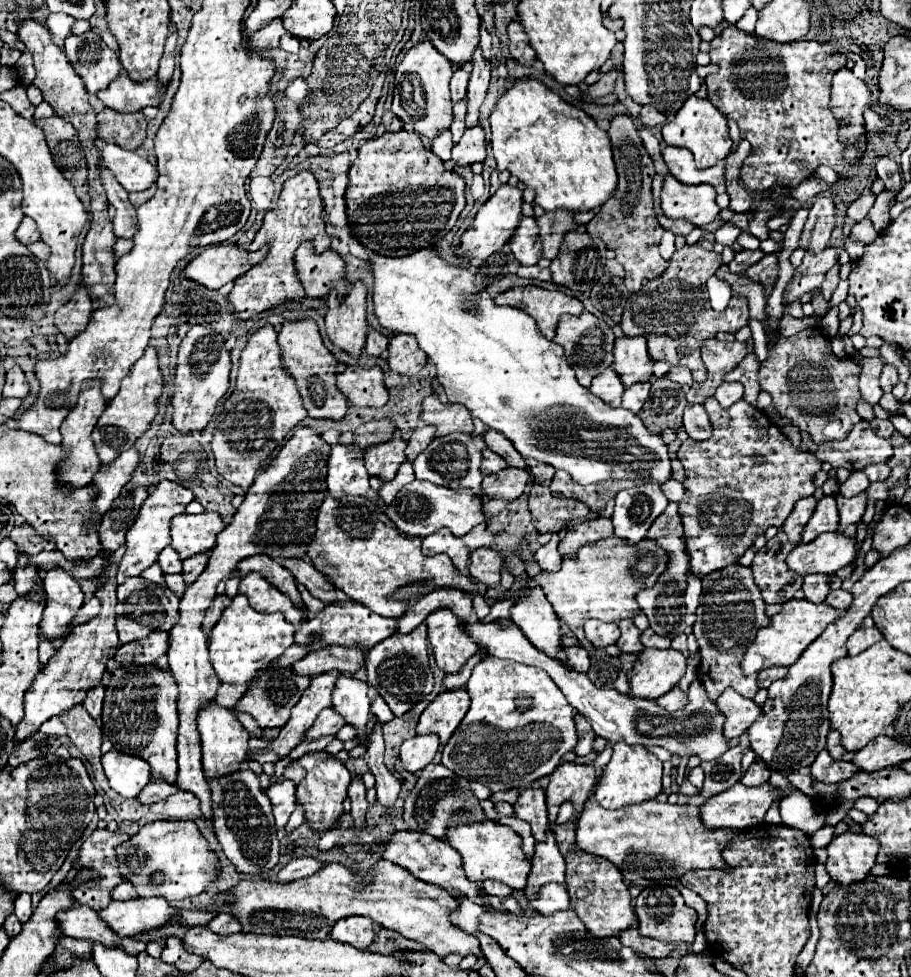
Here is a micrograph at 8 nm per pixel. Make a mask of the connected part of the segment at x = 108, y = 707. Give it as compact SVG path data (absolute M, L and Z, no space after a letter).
M120 665L110 675L106 687L104 711L102 711L102 733L116 751L138 755L152 767L152 779L168 783L176 781L176 713L178 687L174 675L158 665Z

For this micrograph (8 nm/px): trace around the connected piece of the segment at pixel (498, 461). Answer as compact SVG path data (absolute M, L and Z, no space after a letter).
M486 449L482 455L484 455L484 461L482 461L480 471L482 471L484 475L498 473L500 469L506 469L506 467L508 467L508 463L506 463L498 453L494 453L494 451L490 451L490 449Z

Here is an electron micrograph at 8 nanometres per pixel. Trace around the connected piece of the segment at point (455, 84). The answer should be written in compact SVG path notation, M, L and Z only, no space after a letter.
M468 67L454 69L454 75L450 79L450 91L452 91L452 101L460 101L466 97L466 85L468 85L470 73Z

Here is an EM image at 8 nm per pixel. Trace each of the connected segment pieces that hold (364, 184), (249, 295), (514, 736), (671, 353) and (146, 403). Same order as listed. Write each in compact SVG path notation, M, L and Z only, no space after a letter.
M406 129L366 139L348 175L350 185L344 195L348 227L364 247L386 257L434 247L454 227L466 205L464 177L446 171L444 161L422 145L418 133Z
M300 171L294 177L284 181L276 207L266 213L262 227L258 229L254 241L248 245L248 249L252 251L260 249L262 245L268 245L270 253L262 263L254 265L254 269L246 271L242 277L234 281L234 289L230 291L228 301L238 313L238 319L248 319L288 299L298 301L304 297L302 283L298 281L298 273L294 273L294 251L300 247L300 243L308 239L314 243L318 253L326 251L332 241L324 225L324 205L318 195L318 181L310 171Z
M486 657L474 667L466 683L466 691L472 697L472 705L458 729L452 733L450 741L444 745L442 765L460 777L486 785L492 793L522 789L532 781L550 775L558 767L562 755L572 751L578 743L574 709L566 701L564 693L556 687L556 683L538 667L528 667L516 661L502 661L498 657Z
M684 245L672 255L670 267L658 279L648 281L640 291L630 295L620 321L624 335L642 335L648 339L652 359L690 367L696 383L702 383L706 379L706 367L700 359L700 345L704 343L704 339L714 337L720 331L736 333L746 325L748 319L746 303L730 303L726 311L714 311L710 307L706 281L716 273L720 265L722 257L718 253L706 251L698 245Z
M148 347L146 353L130 367L128 377L122 379L118 395L112 401L108 401L102 417L98 419L92 431L92 441L102 463L112 463L122 451L130 449L136 443L136 439L148 429L150 421L158 411L156 403L160 395L162 395L162 373L158 369L156 349Z

